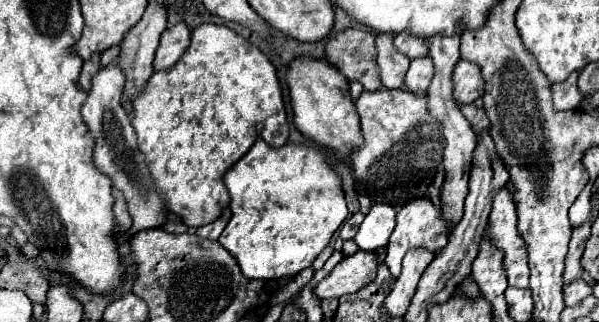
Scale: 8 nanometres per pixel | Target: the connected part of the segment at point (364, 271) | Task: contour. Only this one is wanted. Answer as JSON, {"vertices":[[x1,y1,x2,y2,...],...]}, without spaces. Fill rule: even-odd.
{"vertices":[[359,249,357,253,343,257,335,265,335,269,317,285,315,291,321,299,357,293,375,279,377,267,379,267,377,253]]}

